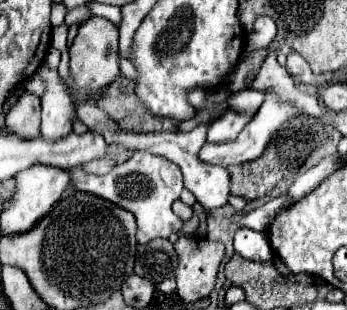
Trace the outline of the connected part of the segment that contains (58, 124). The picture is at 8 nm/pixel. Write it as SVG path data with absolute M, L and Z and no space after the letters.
M43 64L37 74L45 82L45 92L41 96L41 136L51 140L63 138L73 130L75 120L75 104L69 88L49 64Z

